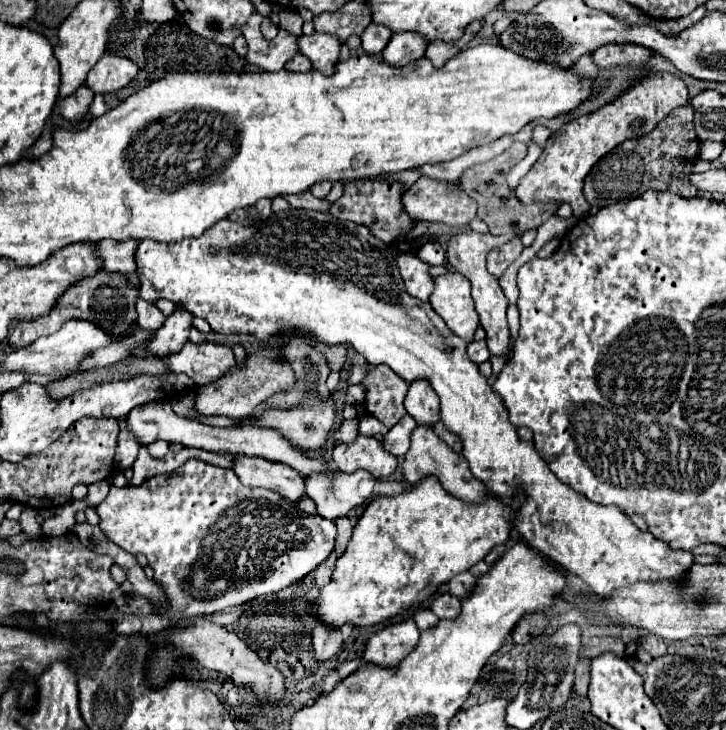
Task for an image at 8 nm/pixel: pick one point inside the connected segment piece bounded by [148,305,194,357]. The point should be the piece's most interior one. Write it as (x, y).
(171, 336)

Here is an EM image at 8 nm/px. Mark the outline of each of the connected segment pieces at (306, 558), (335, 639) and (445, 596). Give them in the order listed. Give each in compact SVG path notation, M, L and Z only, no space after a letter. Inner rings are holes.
M188 459L172 473L146 479L138 487L110 485L108 497L96 507L100 529L128 553L142 553L156 571L156 581L166 589L172 607L168 617L198 617L252 599L278 593L302 581L332 551L336 523L320 515L300 513L296 503L268 489L244 487L232 469L222 469L200 459Z
M318 625L312 631L312 645L314 645L314 657L318 661L330 659L336 655L336 651L342 645L342 635L340 629L328 629L328 625Z
M436 593L430 603L432 613L436 613L440 619L454 619L460 613L460 599L456 599L450 593Z

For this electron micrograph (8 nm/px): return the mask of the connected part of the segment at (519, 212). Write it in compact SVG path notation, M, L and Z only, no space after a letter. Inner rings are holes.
M512 143L512 147L506 149L502 155L466 169L462 179L460 179L462 189L478 203L478 217L488 223L492 235L508 235L508 233L526 231L526 229L538 229L544 221L548 221L552 215L556 215L556 211L560 207L560 203L530 203L530 205L524 205L514 195L514 191L508 189L506 175L524 157L526 157L526 143Z

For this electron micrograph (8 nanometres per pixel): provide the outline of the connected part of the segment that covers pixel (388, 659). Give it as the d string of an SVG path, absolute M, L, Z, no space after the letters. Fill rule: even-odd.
M414 619L388 625L368 639L364 661L372 661L382 667L394 667L412 651L412 647L418 643L418 637L420 633Z

